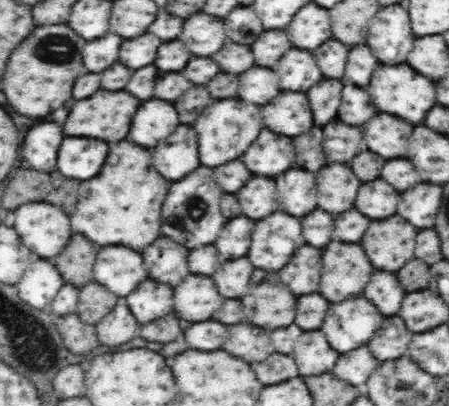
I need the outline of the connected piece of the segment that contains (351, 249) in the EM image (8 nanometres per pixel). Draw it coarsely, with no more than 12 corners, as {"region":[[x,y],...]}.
{"region":[[360,244],[322,252],[320,294],[358,296],[374,268]]}

